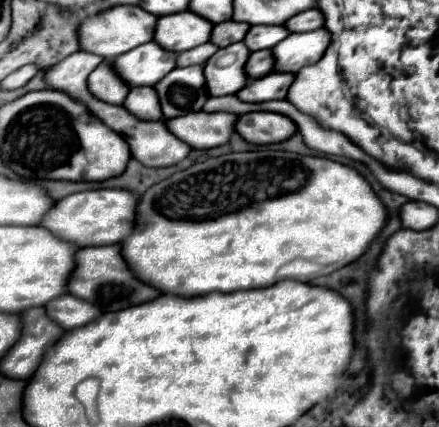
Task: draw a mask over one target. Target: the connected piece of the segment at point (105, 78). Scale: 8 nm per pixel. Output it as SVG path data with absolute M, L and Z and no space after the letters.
M108 60L92 70L92 74L88 76L88 86L96 98L102 98L110 104L122 104L130 90L130 86L112 70L112 64Z

